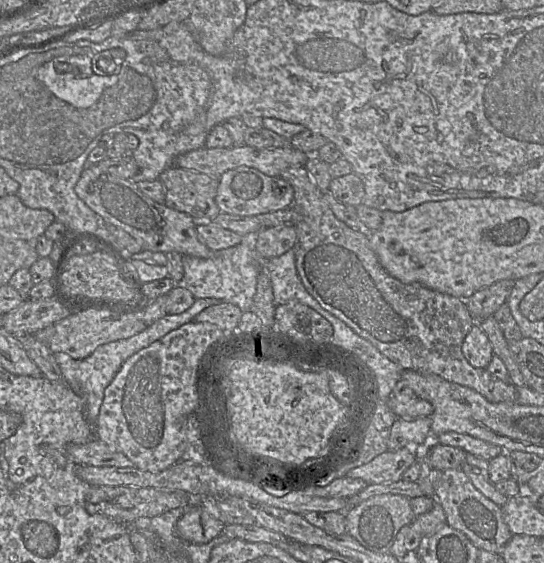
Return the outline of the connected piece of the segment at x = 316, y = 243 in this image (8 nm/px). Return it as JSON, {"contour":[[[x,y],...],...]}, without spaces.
{"contour":[[[305,167],[289,168],[280,177],[293,188],[292,208],[297,213],[297,222],[294,226],[294,247],[281,256],[264,261],[275,306],[298,301],[319,315],[322,307],[404,370],[438,375],[449,382],[475,390],[492,403],[516,403],[517,388],[509,380],[497,379],[486,369],[471,366],[463,356],[463,340],[477,323],[469,314],[464,299],[432,290],[419,283],[404,284],[388,274],[369,247],[367,235],[351,229],[334,216],[324,199],[324,192],[316,186]]]}

